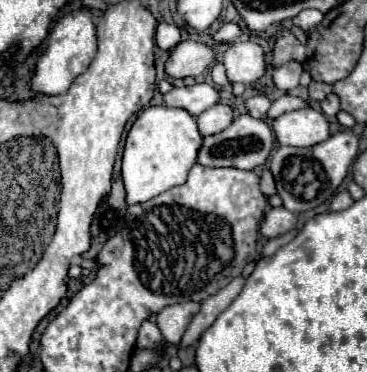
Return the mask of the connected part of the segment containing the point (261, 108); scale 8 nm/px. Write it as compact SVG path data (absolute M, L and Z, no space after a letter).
M256 95L256 97L250 97L246 101L248 113L254 115L256 119L266 119L266 113L268 113L270 105L272 105L272 101L268 97L264 97L264 95Z

